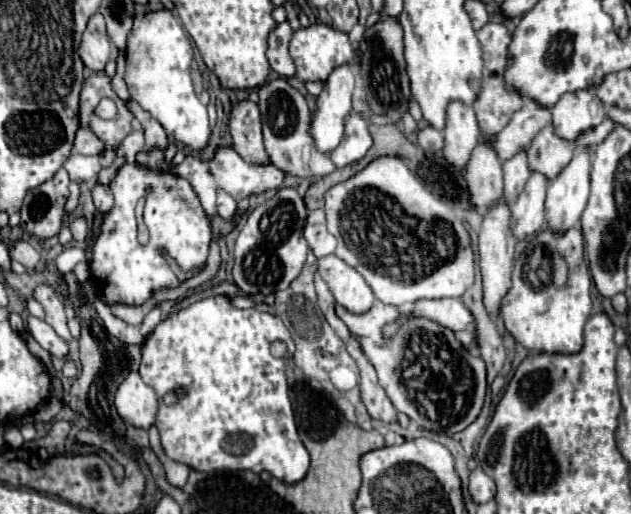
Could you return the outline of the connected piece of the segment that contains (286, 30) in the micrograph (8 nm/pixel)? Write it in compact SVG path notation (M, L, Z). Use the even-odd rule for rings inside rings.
M288 21L278 24L269 37L269 49L267 49L267 59L273 71L277 71L283 79L295 77L295 63L289 55L289 42L293 30Z

